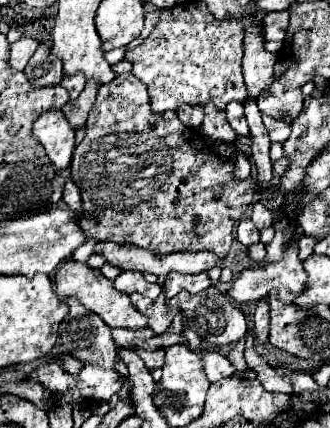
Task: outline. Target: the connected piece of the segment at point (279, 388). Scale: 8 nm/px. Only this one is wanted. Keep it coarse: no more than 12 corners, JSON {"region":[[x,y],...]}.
{"region":[[246,334],[244,358],[268,392],[292,394],[287,377],[277,374]]}

